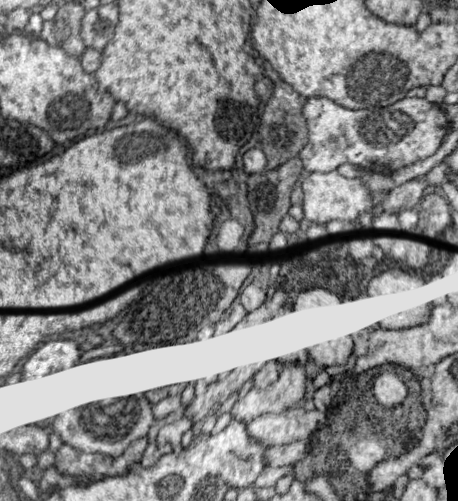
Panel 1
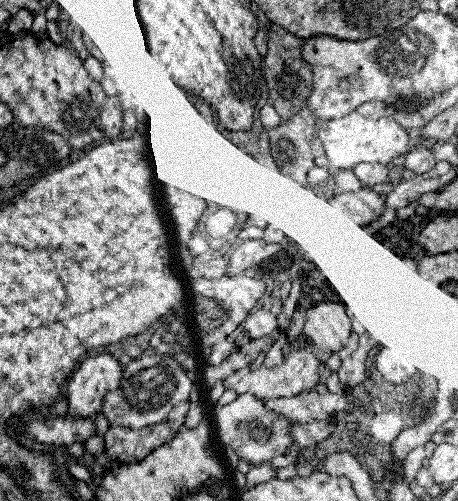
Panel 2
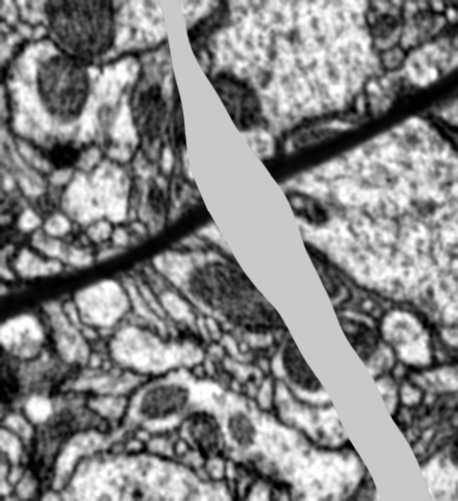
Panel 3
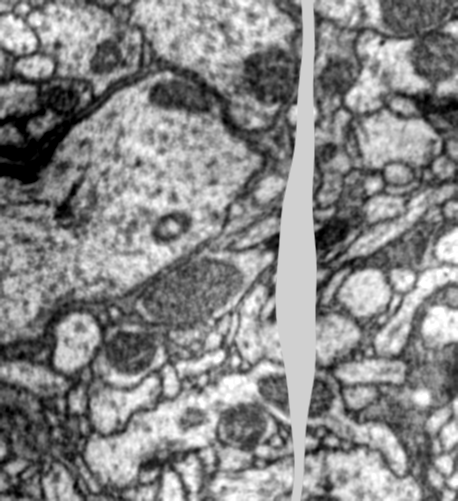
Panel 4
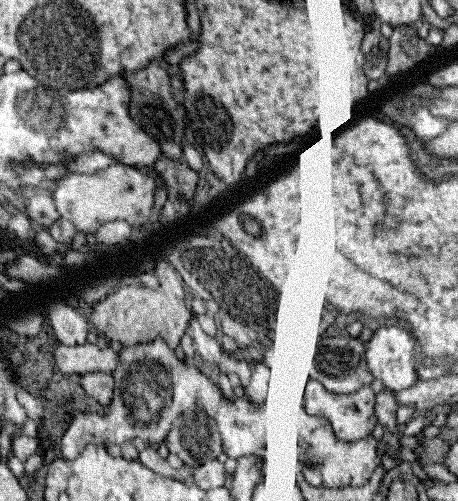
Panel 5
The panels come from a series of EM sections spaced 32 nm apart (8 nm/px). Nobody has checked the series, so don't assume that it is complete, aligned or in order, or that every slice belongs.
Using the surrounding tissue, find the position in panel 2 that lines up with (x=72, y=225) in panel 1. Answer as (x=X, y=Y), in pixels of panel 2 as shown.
(x=96, y=223)

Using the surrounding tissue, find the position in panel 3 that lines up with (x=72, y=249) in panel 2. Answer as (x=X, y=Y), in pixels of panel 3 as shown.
(x=420, y=205)

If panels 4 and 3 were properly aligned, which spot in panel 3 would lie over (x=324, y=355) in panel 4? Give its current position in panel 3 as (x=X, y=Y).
(x=143, y=364)

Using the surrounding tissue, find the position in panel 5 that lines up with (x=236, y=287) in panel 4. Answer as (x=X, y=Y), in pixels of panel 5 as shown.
(x=187, y=265)

